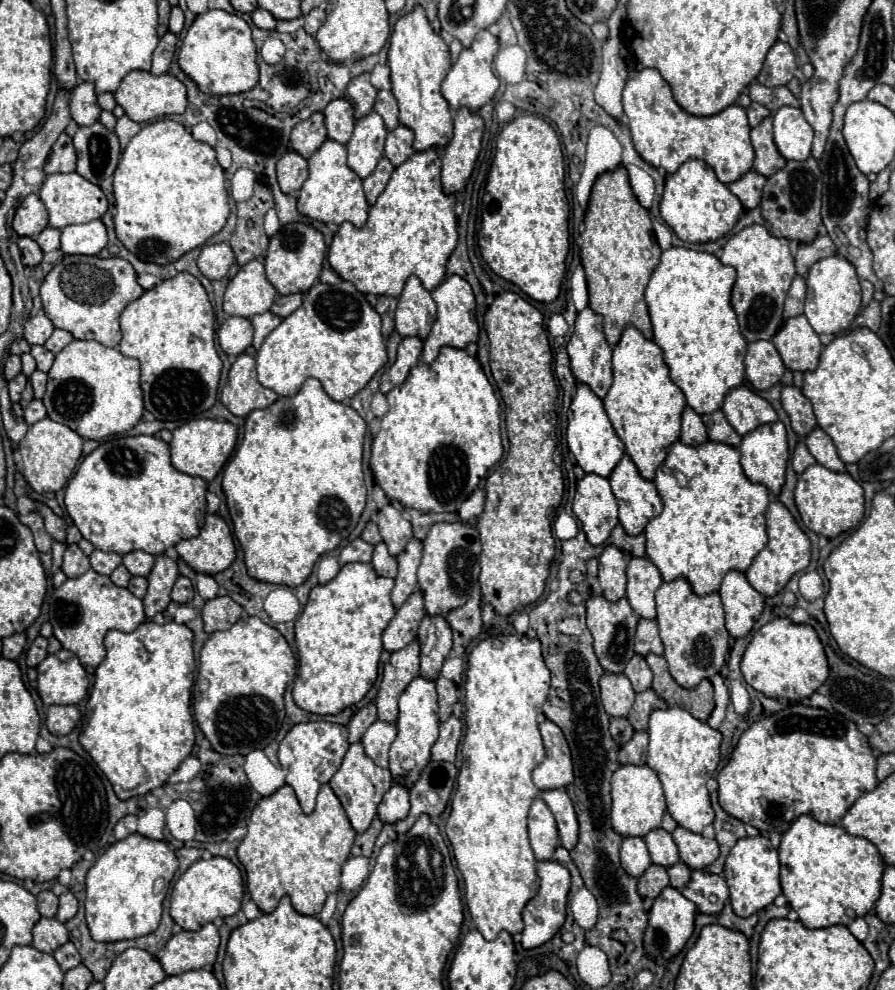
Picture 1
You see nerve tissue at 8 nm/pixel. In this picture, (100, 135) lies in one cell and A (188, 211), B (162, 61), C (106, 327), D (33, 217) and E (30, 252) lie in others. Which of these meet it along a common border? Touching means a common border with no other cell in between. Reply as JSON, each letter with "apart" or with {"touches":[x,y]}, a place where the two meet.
{"A":{"touches":[117,163]},"B":"apart","C":"apart","D":"apart","E":"apart"}

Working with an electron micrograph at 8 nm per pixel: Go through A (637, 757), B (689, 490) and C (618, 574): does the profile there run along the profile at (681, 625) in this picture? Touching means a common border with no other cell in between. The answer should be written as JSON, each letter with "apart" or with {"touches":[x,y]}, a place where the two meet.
{"A":"apart","B":{"touches":[690,585]},"C":"apart"}

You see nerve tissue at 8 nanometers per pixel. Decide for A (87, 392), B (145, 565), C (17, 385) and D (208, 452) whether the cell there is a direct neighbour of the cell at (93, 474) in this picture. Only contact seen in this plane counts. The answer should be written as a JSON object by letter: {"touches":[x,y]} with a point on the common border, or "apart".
{"A":{"touches":[113,436]},"B":{"touches":[141,550]},"C":"apart","D":{"touches":[181,470]}}

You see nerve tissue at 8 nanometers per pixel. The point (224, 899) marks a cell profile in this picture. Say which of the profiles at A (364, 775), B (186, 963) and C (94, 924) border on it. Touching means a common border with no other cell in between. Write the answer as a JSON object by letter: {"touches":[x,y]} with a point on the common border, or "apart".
{"A":"apart","B":{"touches":[200,928]},"C":{"touches":[169,891]}}

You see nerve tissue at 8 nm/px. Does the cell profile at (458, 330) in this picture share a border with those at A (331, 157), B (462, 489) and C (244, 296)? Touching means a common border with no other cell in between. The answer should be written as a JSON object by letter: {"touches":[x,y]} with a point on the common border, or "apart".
{"A":"apart","B":{"touches":[439,353]},"C":"apart"}

